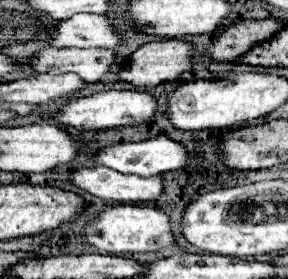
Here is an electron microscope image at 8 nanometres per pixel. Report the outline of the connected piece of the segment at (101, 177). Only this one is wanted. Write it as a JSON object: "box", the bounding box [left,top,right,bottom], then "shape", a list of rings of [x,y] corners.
{"box":[70,167,164,203],"shape":[[[82,167],[74,171],[70,181],[92,195],[98,195],[106,203],[154,201],[164,189],[164,175],[124,175],[108,167]]]}

